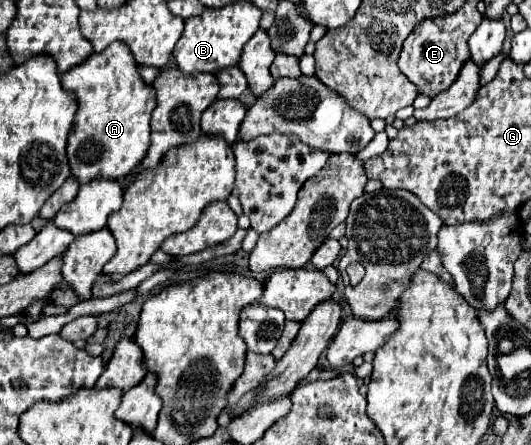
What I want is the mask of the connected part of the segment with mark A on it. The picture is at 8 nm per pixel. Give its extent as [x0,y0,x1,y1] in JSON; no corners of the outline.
[61,41,155,183]

